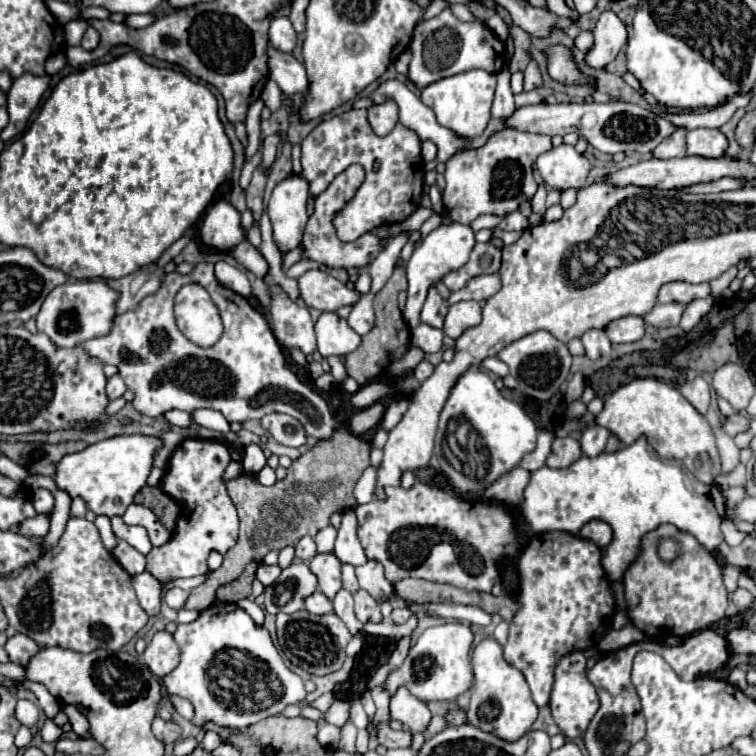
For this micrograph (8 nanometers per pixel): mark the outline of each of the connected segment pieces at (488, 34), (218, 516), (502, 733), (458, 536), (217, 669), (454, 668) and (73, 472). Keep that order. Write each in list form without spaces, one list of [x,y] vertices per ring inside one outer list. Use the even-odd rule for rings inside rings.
[[[445,7],[433,19],[423,19],[417,23],[413,41],[411,41],[411,63],[409,63],[409,81],[419,89],[463,73],[467,69],[485,69],[497,73],[505,65],[505,43],[483,23],[465,23],[455,17],[451,7]]]
[[[185,439],[171,455],[161,489],[179,501],[182,510],[171,541],[157,549],[153,547],[147,555],[147,571],[161,583],[207,573],[209,553],[219,551],[223,555],[237,543],[237,509],[227,495],[227,481],[223,479],[229,463],[231,453],[225,443],[211,439]]]
[[[483,639],[473,649],[473,667],[475,667],[475,685],[471,689],[467,723],[505,741],[521,739],[537,719],[537,705],[531,697],[523,673],[519,673],[519,669],[511,667],[503,659],[501,645],[495,639]]]
[[[417,481],[411,489],[403,489],[401,485],[383,487],[385,497],[375,497],[365,505],[355,507],[355,515],[359,521],[359,541],[365,549],[367,559],[375,559],[385,567],[387,581],[395,583],[403,577],[419,577],[431,583],[447,583],[455,585],[463,591],[485,591],[499,579],[499,563],[505,557],[515,557],[519,551],[519,541],[515,535],[513,511],[499,501],[465,501],[457,495],[451,495],[439,487],[431,487],[423,481]]]
[[[213,603],[211,607],[201,611],[195,621],[187,625],[179,623],[173,637],[181,649],[181,661],[171,673],[163,677],[163,687],[167,689],[167,693],[179,695],[193,703],[193,725],[203,727],[207,721],[213,721],[215,725],[229,729],[247,727],[265,717],[279,715],[287,705],[299,703],[307,695],[303,679],[287,669],[271,641],[269,631],[265,627],[255,627],[253,619],[235,603]]]
[[[441,623],[429,627],[417,643],[409,649],[403,665],[389,675],[387,691],[395,693],[399,685],[405,685],[421,701],[455,701],[463,691],[471,687],[473,669],[471,669],[471,651],[473,633],[467,623]]]
[[[145,435],[111,437],[85,447],[79,453],[65,455],[57,463],[55,485],[57,489],[69,493],[69,497],[81,497],[89,511],[95,515],[121,517],[125,509],[133,503],[135,493],[145,485],[147,475],[153,467],[153,453],[161,449],[161,441]]]

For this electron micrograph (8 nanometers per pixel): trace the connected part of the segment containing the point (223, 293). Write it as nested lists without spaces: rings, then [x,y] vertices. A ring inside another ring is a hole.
[[[211,263],[195,265],[191,275],[167,273],[155,297],[147,297],[137,311],[117,315],[111,331],[85,341],[83,349],[91,357],[119,367],[119,375],[127,387],[135,391],[133,405],[149,417],[163,415],[169,409],[181,409],[189,415],[195,409],[215,409],[221,411],[229,423],[245,423],[247,419],[261,419],[277,411],[297,417],[305,425],[307,435],[315,439],[329,437],[335,429],[335,417],[325,399],[289,371],[281,345],[269,329],[267,319],[255,311],[245,297],[221,287],[213,275]],[[187,283],[201,285],[213,295],[219,309],[225,329],[213,347],[203,349],[191,343],[175,323],[173,301],[177,291]]]

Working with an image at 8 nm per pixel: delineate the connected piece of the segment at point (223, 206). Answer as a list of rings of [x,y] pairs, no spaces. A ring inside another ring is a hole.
[[[217,201],[201,221],[201,243],[217,251],[231,251],[245,239],[241,231],[241,215],[229,201]]]

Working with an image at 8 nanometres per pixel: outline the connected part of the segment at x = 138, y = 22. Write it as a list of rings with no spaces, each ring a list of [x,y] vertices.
[[[145,13],[145,15],[131,15],[125,23],[131,25],[131,27],[135,27],[135,29],[141,29],[141,27],[147,27],[147,25],[155,23],[157,19],[159,19],[159,17],[153,15],[153,13]]]

